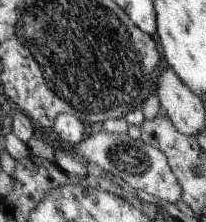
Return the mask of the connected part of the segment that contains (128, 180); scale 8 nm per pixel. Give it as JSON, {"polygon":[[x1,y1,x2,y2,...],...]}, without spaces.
{"polygon":[[101,130,79,141,74,146,66,146,66,151,71,151,83,162,100,166,105,175,119,181,130,191,137,189,160,198,165,202,175,204,180,200,181,187,167,164,165,155,154,146,146,145,140,138,130,138,127,133,117,134]]}

